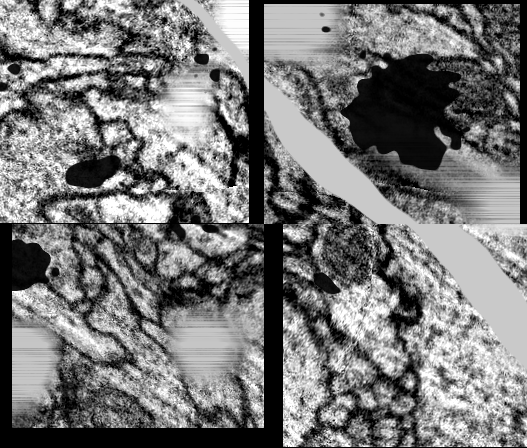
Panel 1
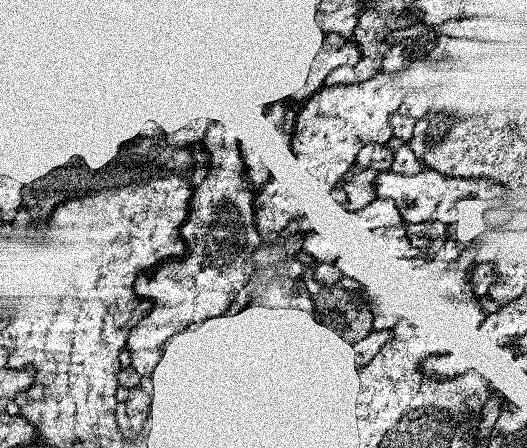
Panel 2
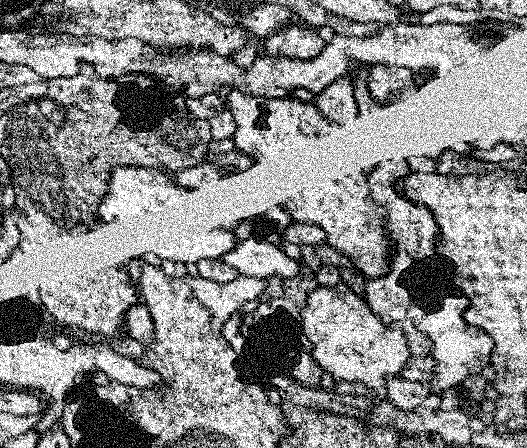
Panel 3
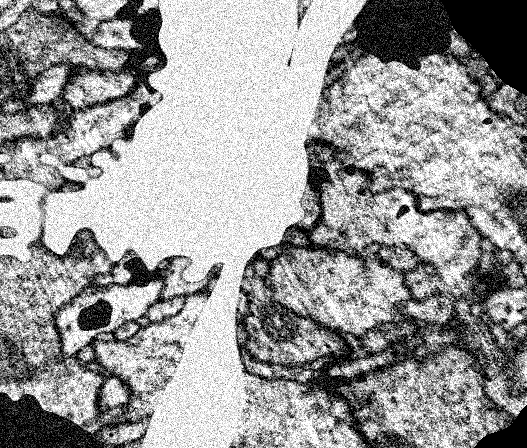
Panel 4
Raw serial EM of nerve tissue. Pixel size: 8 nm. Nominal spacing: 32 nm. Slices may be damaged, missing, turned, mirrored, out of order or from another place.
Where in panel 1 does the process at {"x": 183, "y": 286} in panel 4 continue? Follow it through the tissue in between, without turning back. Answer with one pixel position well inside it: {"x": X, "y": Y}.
{"x": 217, "y": 244}

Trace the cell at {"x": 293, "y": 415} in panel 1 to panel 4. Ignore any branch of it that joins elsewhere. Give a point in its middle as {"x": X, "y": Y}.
{"x": 340, "y": 292}

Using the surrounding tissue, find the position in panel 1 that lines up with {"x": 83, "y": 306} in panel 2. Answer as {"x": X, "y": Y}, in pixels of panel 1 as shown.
{"x": 463, "y": 335}

